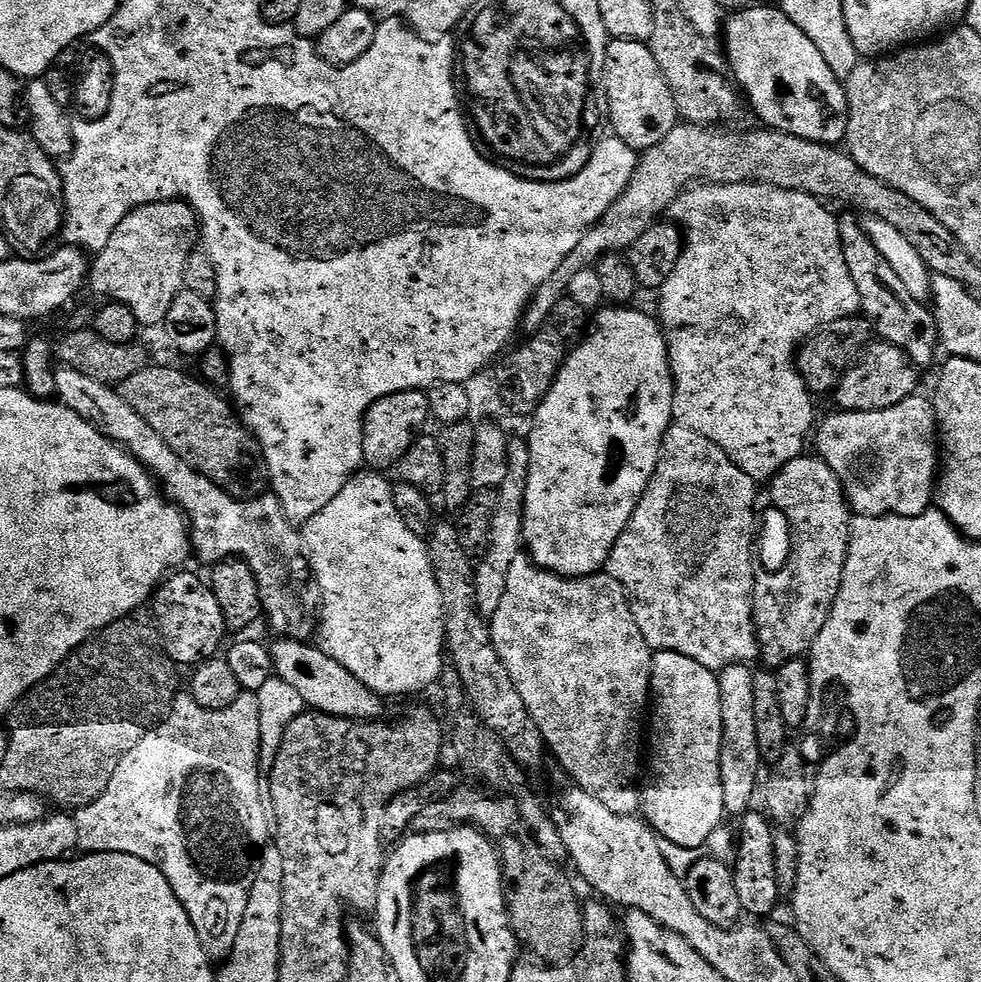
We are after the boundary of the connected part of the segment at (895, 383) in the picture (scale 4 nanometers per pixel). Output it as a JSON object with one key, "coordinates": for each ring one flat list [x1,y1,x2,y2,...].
{"coordinates":[[869,343,863,355,840,377,840,382,834,389,835,407,839,411,881,412,890,406,898,406,898,402,902,402,917,391,918,370,907,354,892,344,877,343,872,345]]}

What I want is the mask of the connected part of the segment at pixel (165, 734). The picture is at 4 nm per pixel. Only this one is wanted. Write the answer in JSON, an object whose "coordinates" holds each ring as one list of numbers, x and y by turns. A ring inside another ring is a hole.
{"coordinates":[[177,693,169,707,167,714,157,723,155,728,149,731,123,756,122,762,118,762,118,770,114,770,114,778,106,786,106,790,98,797,94,803,85,808,79,809,75,813,75,820,78,832,79,851,84,854,94,852,117,852,118,854,130,854,139,860,145,860,147,864,158,865,160,873,166,878,170,890,178,898,178,902,186,910,194,930,198,934,201,944,204,946,205,954,218,956,229,949,232,933,240,927,243,914,246,911,250,873,254,868,253,853,248,853,250,849,248,825,257,816,265,814,266,804,256,791,261,791,262,784,256,780,244,780,244,767,253,772,259,771,260,758,260,735,257,727,245,728,248,721,253,721,254,712,251,707,245,708,243,701,236,701,230,707,220,711,207,711,204,707,198,706,189,693]]}

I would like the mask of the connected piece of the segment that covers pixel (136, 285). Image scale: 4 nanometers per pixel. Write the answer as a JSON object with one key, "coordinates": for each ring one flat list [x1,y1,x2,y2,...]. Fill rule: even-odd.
{"coordinates":[[181,200,175,201,168,201,166,203,152,203,147,204,144,207,135,208,130,214,126,216,118,224,118,226,114,229,111,234,111,237,107,240,107,246,103,248,102,251,98,252,91,261,89,265,89,275,88,275,88,288,98,296,102,296,104,300,112,301,113,303,121,304,127,309,129,309,131,315,133,315,137,325,139,327,144,328,144,326,156,326,159,327,165,318,166,313,169,312,169,306,171,306,174,298,179,296,180,293,183,291,183,276,186,273,186,267,184,267,184,262,187,260,193,246,194,242,198,240,198,233,199,233,199,219,196,213,193,211,192,208,184,203]]}

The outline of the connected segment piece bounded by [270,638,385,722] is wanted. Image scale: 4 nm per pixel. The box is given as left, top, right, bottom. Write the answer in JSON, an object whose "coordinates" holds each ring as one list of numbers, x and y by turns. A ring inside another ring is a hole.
{"coordinates":[[280,638,275,641,276,645,271,645,271,659,274,665,275,675,284,686,290,688,298,697,301,705,307,706,311,711,324,712,327,716,337,716,342,720,363,720,365,722,376,722,381,719,384,712,385,701,376,693,370,691,360,680,354,678,338,662,331,660,319,647,299,640]]}

